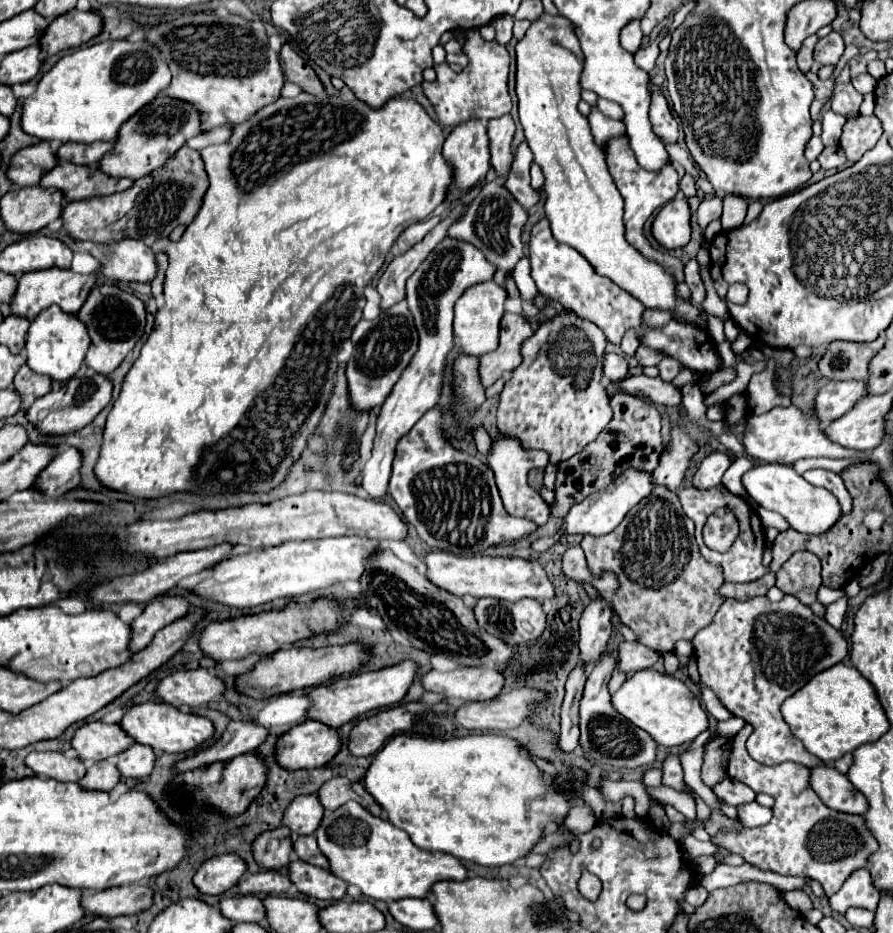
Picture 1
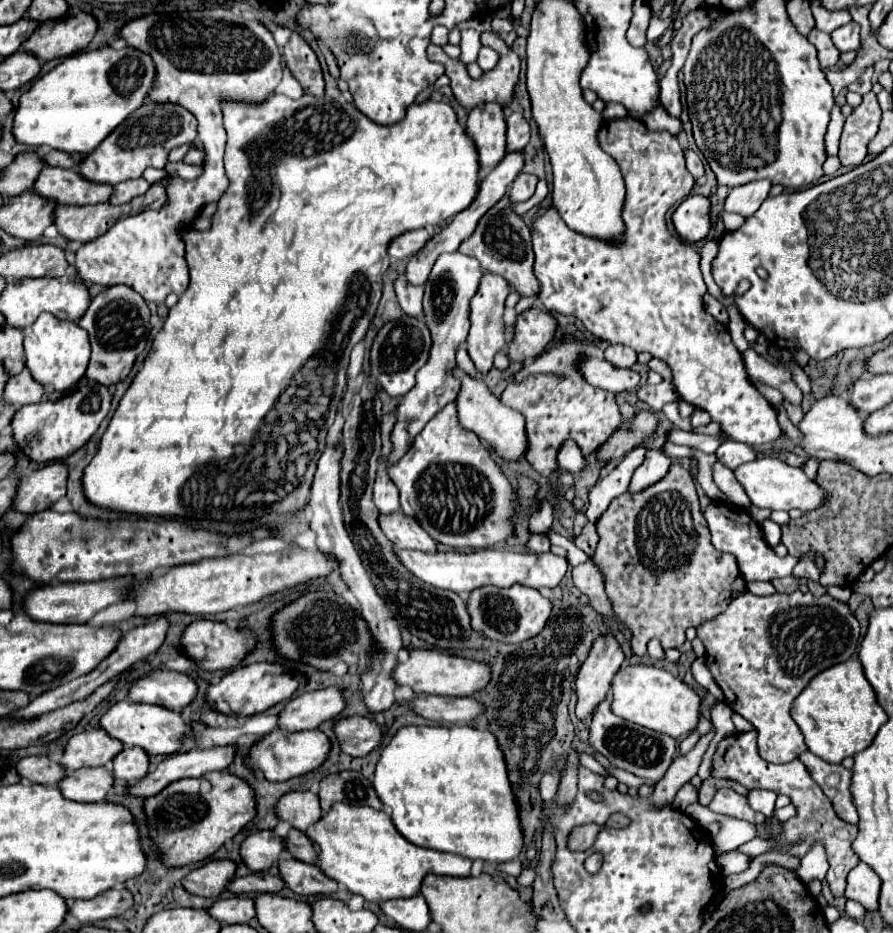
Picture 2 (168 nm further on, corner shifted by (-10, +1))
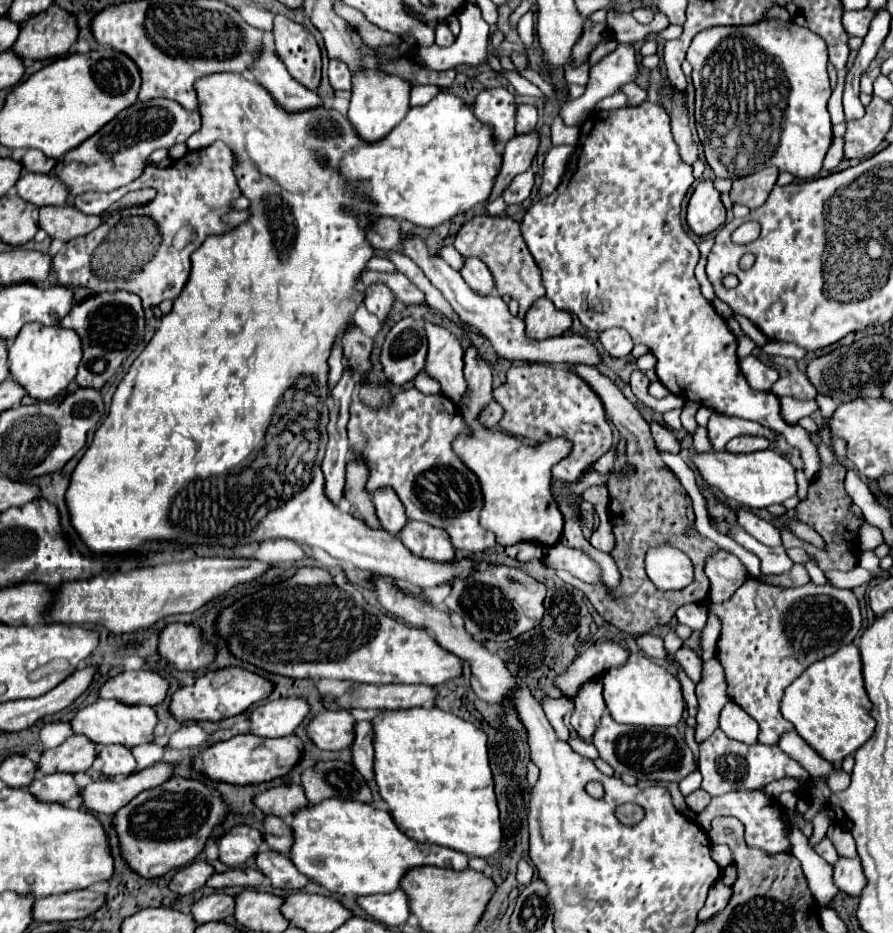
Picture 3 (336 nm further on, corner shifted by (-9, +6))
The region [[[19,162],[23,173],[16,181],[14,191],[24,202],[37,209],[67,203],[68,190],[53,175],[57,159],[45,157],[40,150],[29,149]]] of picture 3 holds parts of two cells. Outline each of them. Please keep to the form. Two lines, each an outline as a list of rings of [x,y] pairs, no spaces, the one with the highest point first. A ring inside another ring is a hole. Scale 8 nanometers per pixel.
[[[29,149],[19,162],[25,172],[48,174],[53,173],[57,159],[45,157],[40,150]]]
[[[23,171],[16,181],[14,191],[24,202],[29,202],[29,205],[34,205],[37,209],[65,205],[68,201],[68,190],[53,173]]]

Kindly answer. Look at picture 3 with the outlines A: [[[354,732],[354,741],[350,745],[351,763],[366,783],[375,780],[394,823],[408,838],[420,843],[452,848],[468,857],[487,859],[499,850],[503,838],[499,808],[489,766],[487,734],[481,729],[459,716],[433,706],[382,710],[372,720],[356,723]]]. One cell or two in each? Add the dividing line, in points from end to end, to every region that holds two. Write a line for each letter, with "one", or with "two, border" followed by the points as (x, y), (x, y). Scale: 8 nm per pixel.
A: two, border (370, 721), (373, 748), (372, 768), (375, 779)

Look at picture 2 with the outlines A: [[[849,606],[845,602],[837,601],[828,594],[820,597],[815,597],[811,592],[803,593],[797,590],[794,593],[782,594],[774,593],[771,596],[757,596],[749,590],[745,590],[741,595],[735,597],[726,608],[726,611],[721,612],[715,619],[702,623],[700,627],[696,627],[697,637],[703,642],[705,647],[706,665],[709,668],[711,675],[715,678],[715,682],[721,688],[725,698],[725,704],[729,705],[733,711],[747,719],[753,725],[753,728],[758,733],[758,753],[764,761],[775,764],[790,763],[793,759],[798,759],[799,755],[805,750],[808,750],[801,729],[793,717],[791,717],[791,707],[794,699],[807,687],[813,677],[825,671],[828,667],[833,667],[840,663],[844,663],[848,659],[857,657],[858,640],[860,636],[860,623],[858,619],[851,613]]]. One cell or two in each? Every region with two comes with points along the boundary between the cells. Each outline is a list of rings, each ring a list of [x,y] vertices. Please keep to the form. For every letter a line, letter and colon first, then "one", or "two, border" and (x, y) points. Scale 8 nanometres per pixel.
A: one

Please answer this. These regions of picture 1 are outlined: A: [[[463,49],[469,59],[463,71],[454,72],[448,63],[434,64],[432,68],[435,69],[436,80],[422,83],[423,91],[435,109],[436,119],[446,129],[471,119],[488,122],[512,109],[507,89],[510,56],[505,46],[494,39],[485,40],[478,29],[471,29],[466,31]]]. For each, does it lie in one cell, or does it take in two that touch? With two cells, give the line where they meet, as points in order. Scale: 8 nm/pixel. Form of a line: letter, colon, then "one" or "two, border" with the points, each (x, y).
A: one

